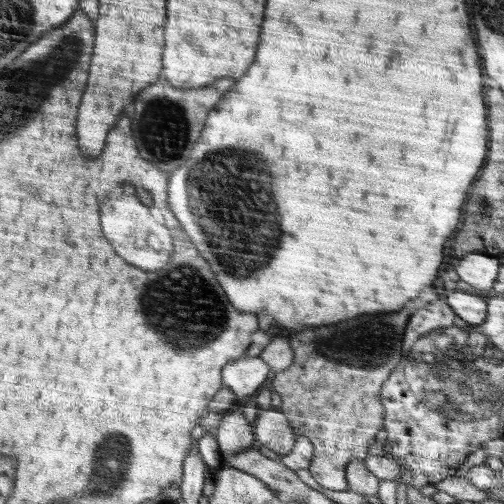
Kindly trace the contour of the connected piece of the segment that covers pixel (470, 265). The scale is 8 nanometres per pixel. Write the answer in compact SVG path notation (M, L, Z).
M482 253L475 254L476 256L460 258L454 268L460 280L464 280L472 288L492 293L502 262L497 257L484 256Z

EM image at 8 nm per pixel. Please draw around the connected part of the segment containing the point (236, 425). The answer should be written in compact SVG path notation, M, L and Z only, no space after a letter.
M232 405L222 414L222 420L214 434L221 452L242 452L250 448L254 442L252 427L253 424L244 418L242 406Z

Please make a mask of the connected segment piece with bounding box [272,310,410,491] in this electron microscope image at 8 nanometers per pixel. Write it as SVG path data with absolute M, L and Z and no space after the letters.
M408 310L378 316L368 314L328 328L314 328L304 332L296 330L288 338L294 353L293 361L286 370L276 374L272 388L274 393L281 396L282 406L278 408L284 413L290 426L299 428L300 434L314 445L314 458L311 460L309 471L322 488L332 491L349 490L346 473L348 463L362 460L368 452L368 446L376 440L384 418L380 391L382 384L402 358L400 344L403 344L403 336L409 322Z

